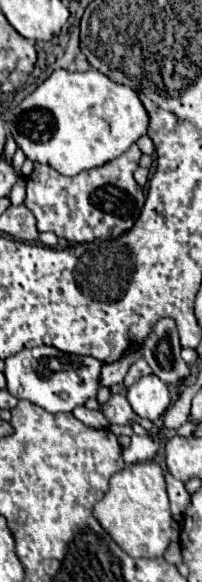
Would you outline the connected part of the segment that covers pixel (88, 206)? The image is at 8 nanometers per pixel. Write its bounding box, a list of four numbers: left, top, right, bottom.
[24,145,144,243]

